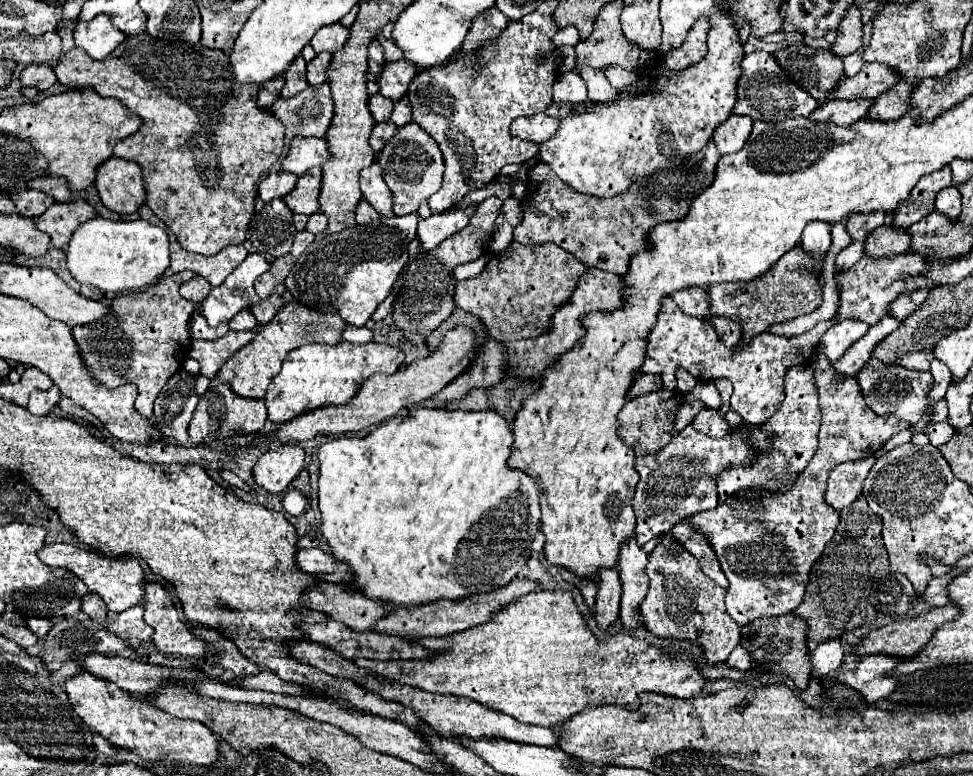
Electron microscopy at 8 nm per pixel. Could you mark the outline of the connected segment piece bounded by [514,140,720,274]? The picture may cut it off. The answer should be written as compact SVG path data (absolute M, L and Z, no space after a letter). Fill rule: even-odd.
M710 140L682 170L658 170L648 178L640 178L628 192L610 200L592 200L588 194L574 192L570 186L562 184L544 162L538 162L528 172L526 194L522 198L524 218L514 228L514 240L526 246L554 242L590 268L626 274L630 258L648 248L648 232L656 224L682 220L688 214L688 204L712 184L718 160L720 152Z

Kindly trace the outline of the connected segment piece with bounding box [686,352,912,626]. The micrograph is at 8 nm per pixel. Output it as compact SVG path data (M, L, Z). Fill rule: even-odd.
M822 352L814 356L810 366L814 370L822 408L822 426L818 434L820 446L812 462L798 476L798 482L782 494L736 494L714 510L686 518L696 532L708 536L706 540L710 540L710 546L714 548L722 572L730 582L724 598L726 610L738 626L746 626L762 616L788 614L800 604L808 572L820 558L824 546L832 540L840 520L840 514L824 502L824 488L830 470L842 462L876 454L892 434L912 428L896 416L874 414L866 406L856 378L836 376Z

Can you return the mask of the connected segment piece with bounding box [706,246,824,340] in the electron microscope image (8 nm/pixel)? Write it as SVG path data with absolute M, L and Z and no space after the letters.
M796 246L786 252L786 256L762 276L762 280L754 280L754 284L716 284L716 288L706 288L706 294L710 296L710 316L740 318L742 336L744 340L750 340L750 336L766 332L774 324L810 314L822 304L822 288L818 280L822 260L824 258L810 258L800 246Z

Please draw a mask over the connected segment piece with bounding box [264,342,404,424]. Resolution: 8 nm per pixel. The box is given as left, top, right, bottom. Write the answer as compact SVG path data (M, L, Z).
M340 342L338 346L326 346L326 344L306 344L292 352L288 352L286 360L282 362L282 370L278 376L272 378L268 392L264 396L266 408L268 408L268 420L274 424L290 422L296 416L302 416L310 410L322 408L322 406L340 406L348 404L360 386L372 376L372 374L394 374L404 362L404 354L390 346L390 344L350 344Z

